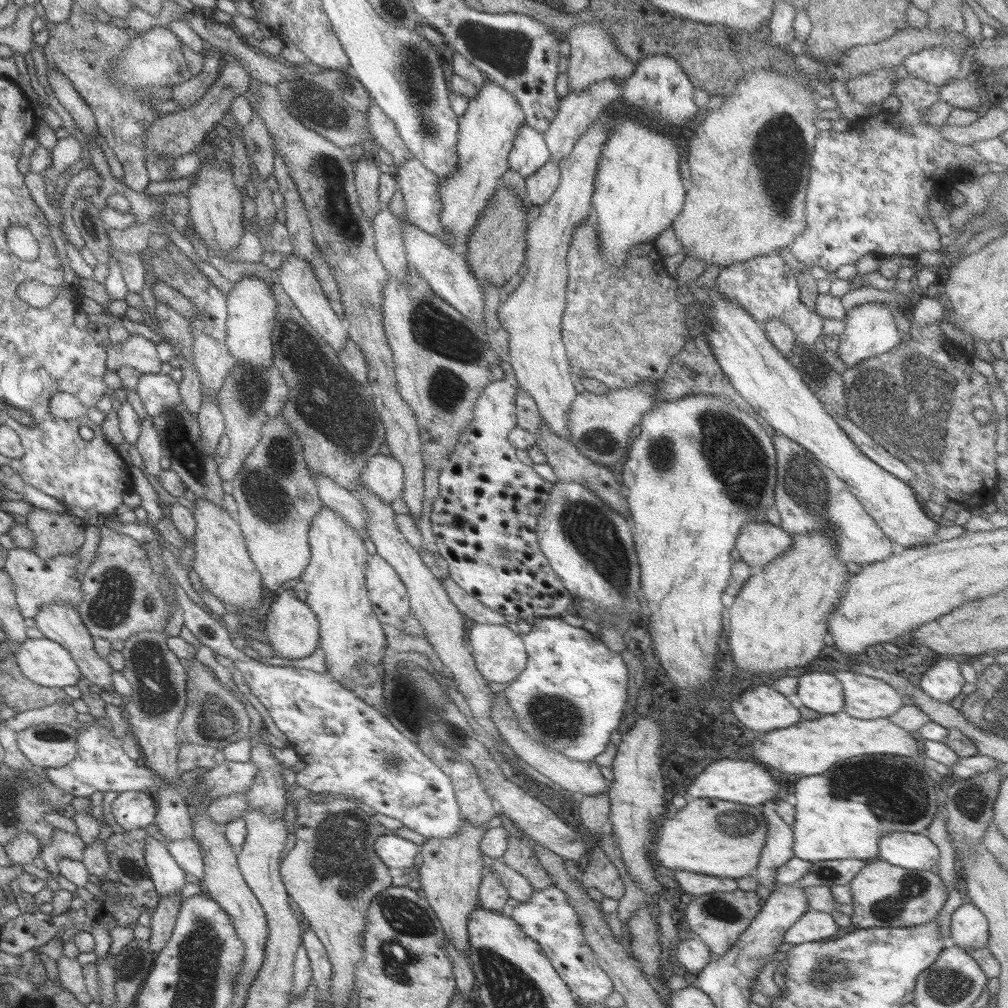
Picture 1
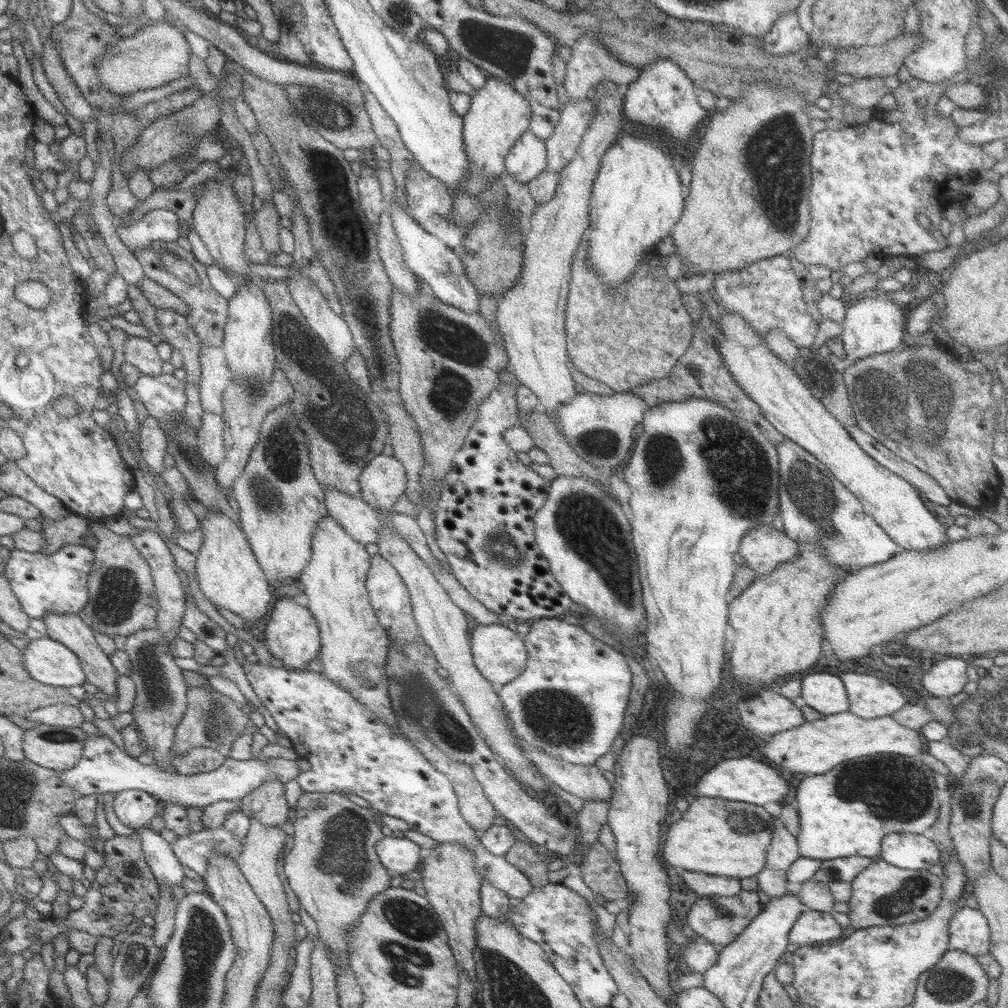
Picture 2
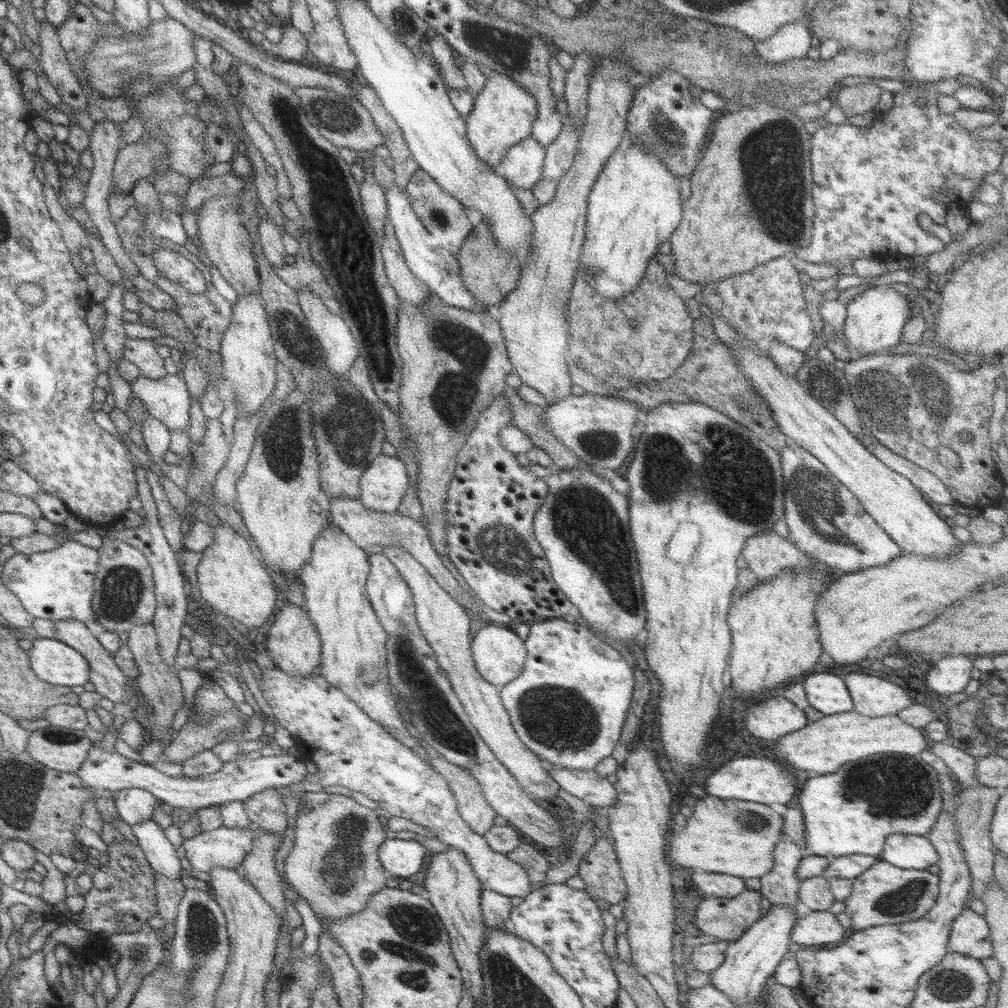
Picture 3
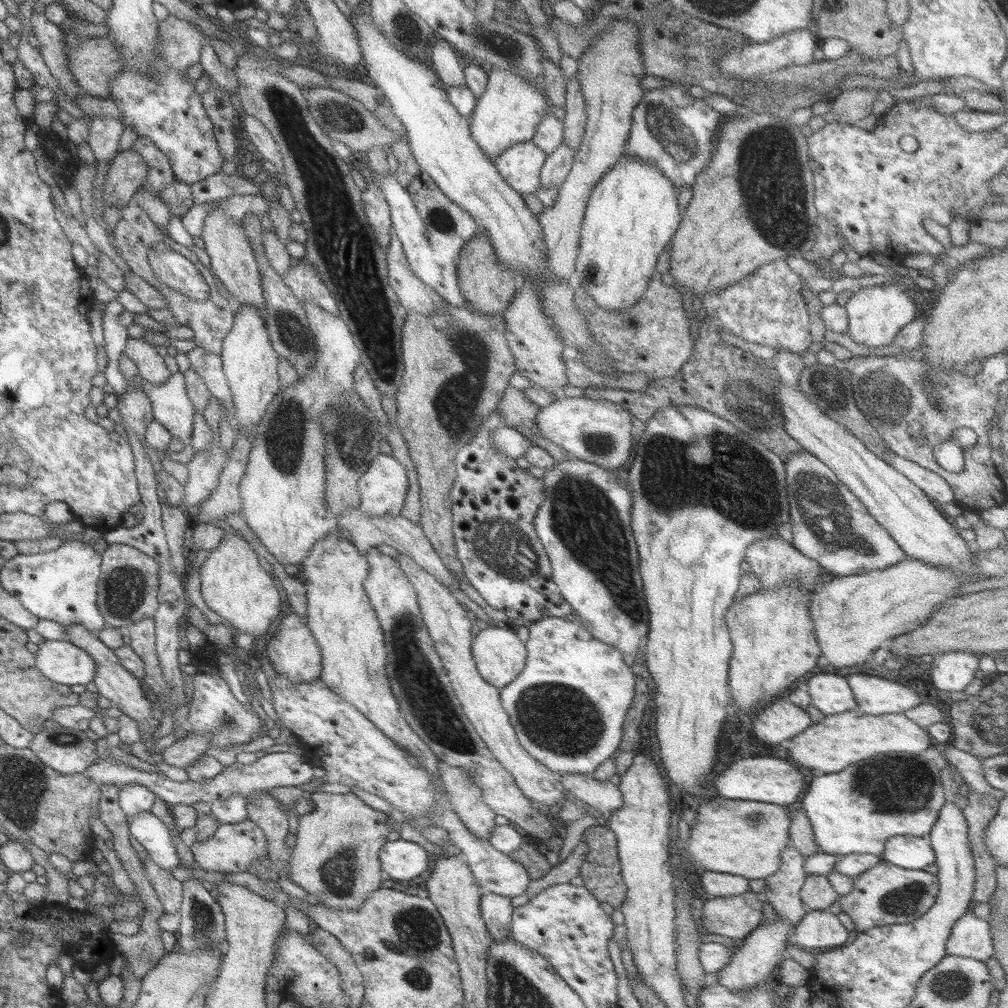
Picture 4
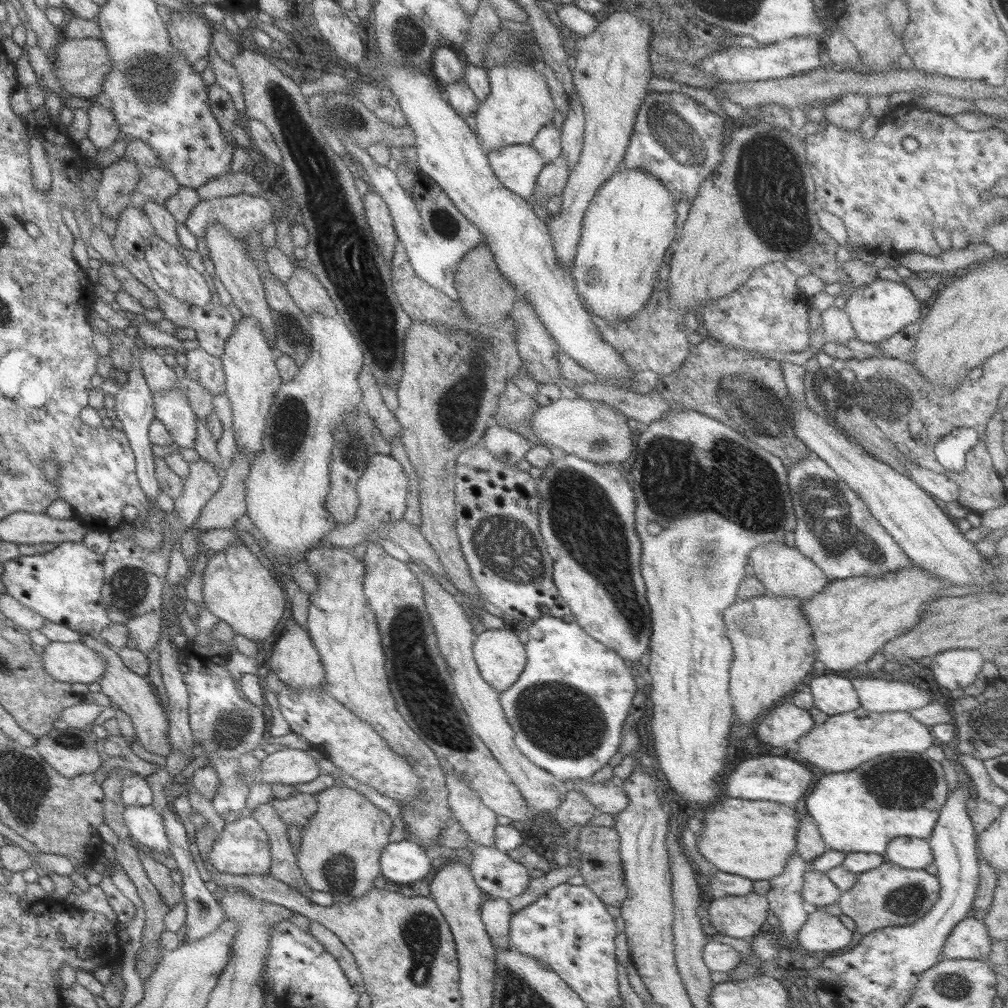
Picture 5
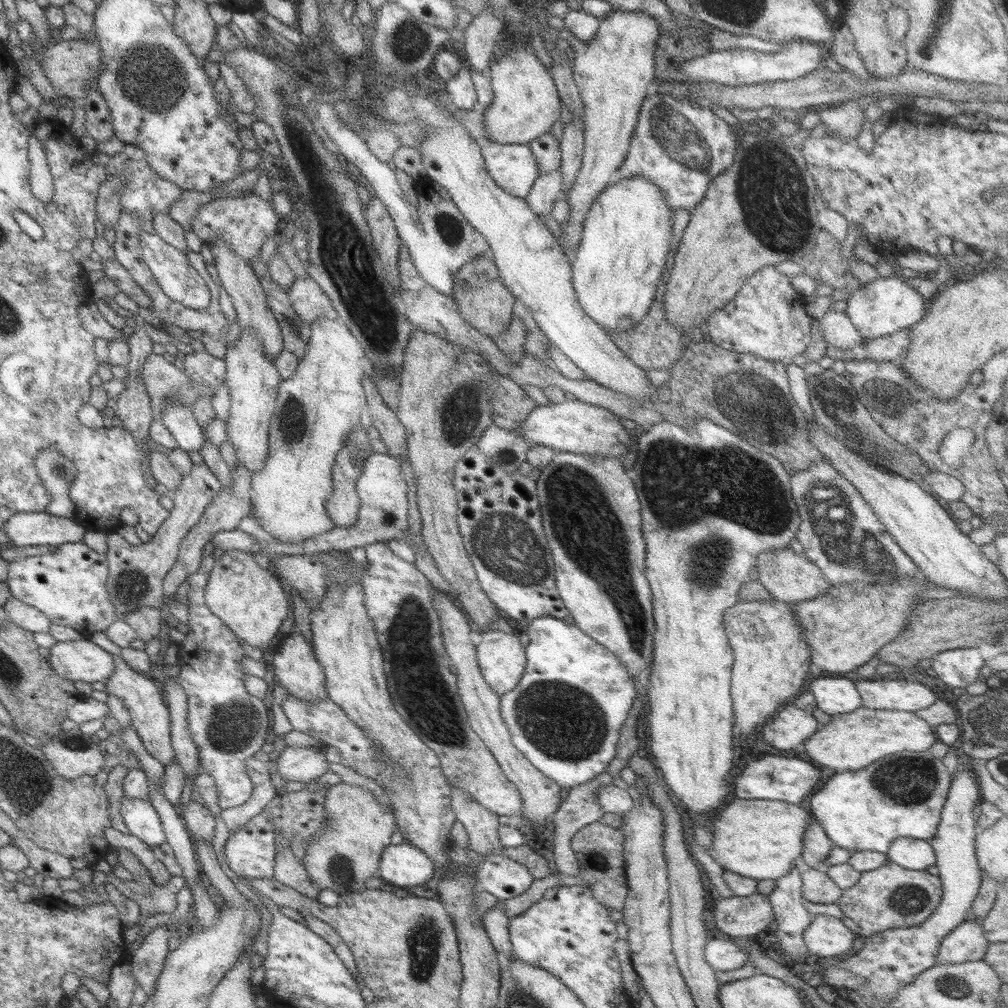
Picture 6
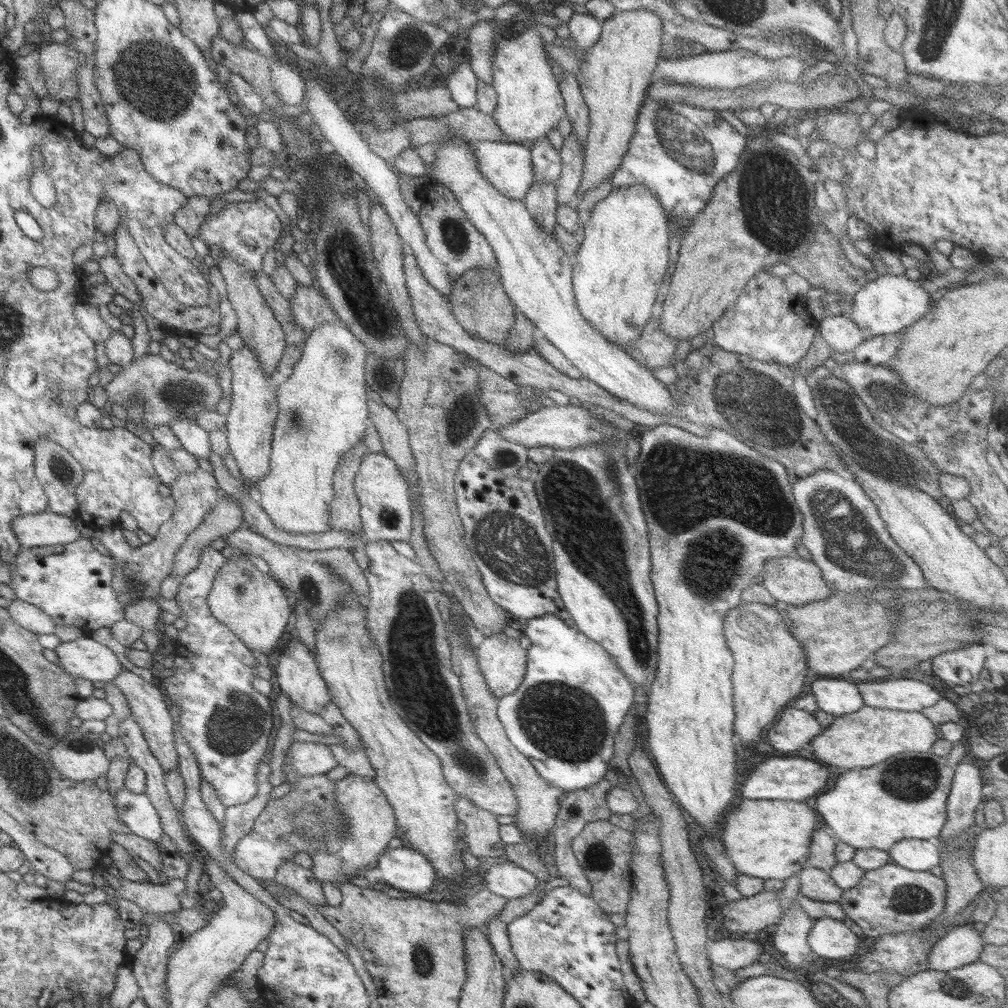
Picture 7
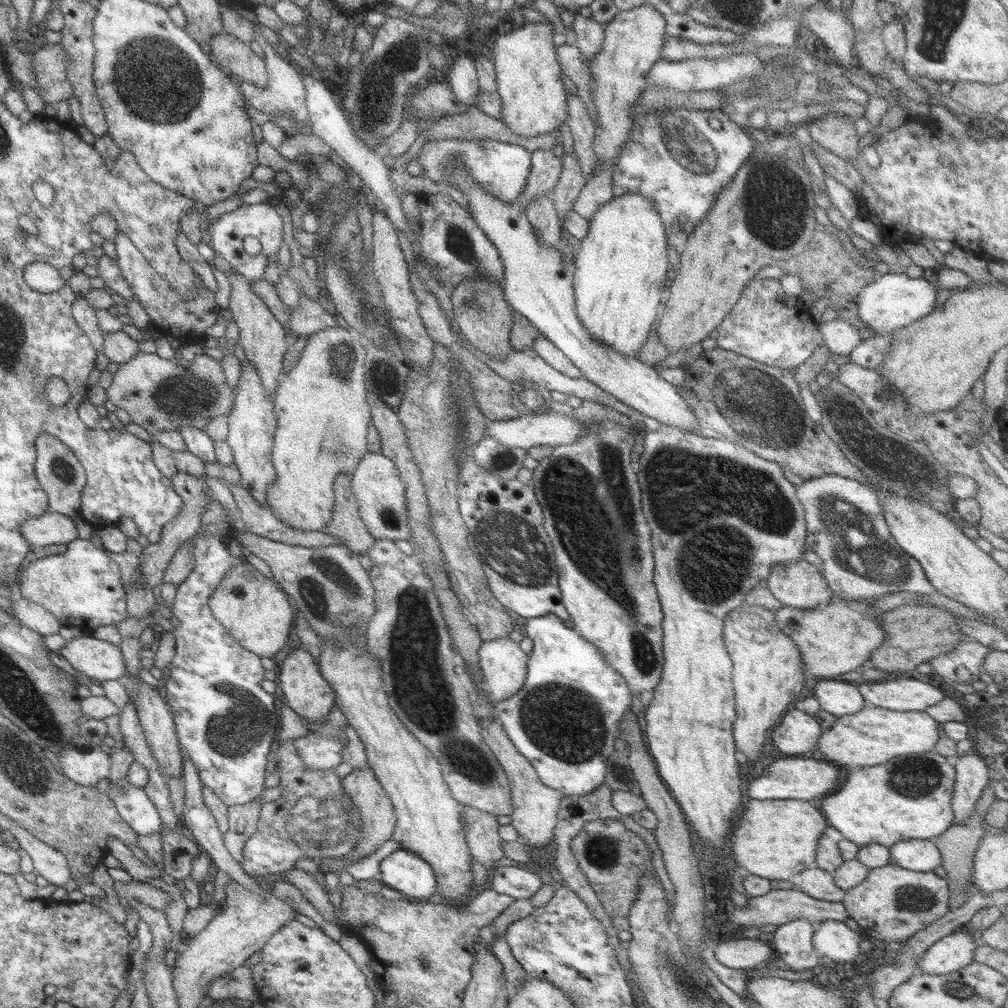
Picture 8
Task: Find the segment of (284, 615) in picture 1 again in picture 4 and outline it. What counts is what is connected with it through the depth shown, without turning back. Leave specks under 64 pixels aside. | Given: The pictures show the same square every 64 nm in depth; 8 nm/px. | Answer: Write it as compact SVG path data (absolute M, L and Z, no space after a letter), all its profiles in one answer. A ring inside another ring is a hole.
M291 610L282 618L279 627L269 642L266 654L267 660L280 677L284 677L294 684L312 683L320 679L321 674L321 650L312 636L305 620Z

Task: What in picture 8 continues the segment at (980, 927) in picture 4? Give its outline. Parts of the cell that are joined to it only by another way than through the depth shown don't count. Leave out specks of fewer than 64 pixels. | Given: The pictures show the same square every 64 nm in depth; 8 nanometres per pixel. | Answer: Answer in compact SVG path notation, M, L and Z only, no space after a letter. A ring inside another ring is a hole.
M962 928L958 932L954 931L952 934L937 940L921 956L917 964L919 970L924 975L942 976L965 968L965 966L973 962L973 956L976 947L978 947L972 940L972 937L972 932Z

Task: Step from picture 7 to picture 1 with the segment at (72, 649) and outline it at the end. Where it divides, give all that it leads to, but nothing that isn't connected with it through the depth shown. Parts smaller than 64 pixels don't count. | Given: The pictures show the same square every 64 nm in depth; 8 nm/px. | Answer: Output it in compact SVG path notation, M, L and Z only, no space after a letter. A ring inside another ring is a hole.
M27 638L15 651L20 672L34 684L64 689L80 681L80 669L72 655L53 640Z

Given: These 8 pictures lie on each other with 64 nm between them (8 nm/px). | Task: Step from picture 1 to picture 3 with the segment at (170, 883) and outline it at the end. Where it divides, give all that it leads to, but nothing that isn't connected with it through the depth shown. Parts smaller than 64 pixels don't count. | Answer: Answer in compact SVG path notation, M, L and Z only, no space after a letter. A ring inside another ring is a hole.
M153 819L134 824L131 828L152 870L171 879L180 879L182 864L174 844L166 838L164 830Z

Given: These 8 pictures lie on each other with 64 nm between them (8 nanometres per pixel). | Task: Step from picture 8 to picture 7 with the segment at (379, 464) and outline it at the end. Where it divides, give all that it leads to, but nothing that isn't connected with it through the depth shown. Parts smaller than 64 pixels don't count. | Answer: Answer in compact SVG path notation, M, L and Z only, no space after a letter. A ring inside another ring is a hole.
M211 452L208 460L214 468L213 476L220 490L224 490L233 500L235 500L243 510L244 526L252 532L271 540L275 544L283 547L292 547L299 549L312 550L330 550L330 549L354 549L358 545L366 545L369 542L385 540L389 543L392 540L408 541L412 532L413 512L411 509L411 494L404 471L384 453L366 453L362 457L356 480L354 480L354 492L358 497L360 508L359 517L363 527L361 536L349 534L349 532L338 532L328 529L323 533L310 534L292 534L280 530L270 520L264 512L264 509L257 503L255 495L247 493L240 479L231 476L230 471L225 467L222 457L215 452Z

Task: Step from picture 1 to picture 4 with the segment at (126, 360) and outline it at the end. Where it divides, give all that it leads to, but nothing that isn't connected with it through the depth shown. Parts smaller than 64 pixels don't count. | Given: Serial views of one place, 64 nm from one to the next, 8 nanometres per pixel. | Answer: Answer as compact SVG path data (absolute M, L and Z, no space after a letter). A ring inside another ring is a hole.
M129 338L123 352L137 366L137 374L154 386L164 384L171 375L156 348L144 339Z

